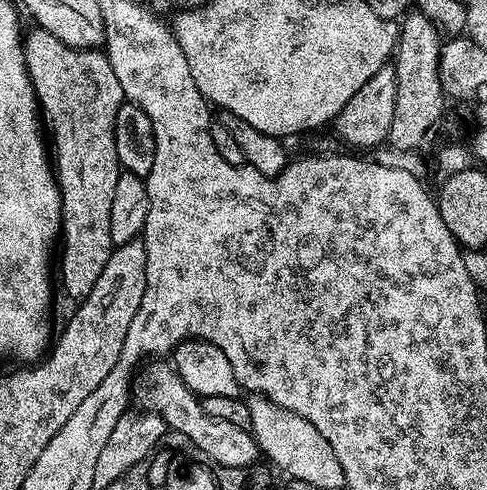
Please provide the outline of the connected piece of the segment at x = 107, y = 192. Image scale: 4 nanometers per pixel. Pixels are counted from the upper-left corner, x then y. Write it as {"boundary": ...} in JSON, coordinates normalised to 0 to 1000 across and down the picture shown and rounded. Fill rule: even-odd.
{"boundary":[[[78,53],[66,55],[66,65],[60,63],[49,71],[47,78],[47,108],[51,110],[51,135],[55,137],[55,149],[60,151],[60,159],[68,167],[68,184],[72,186],[72,196],[80,204],[80,218],[84,222],[86,235],[90,239],[97,237],[105,243],[105,269],[113,276],[113,294],[109,286],[109,341],[117,353],[117,365],[121,369],[121,394],[125,396],[125,412],[129,414],[129,461],[125,467],[125,506],[129,498],[129,533],[119,533],[117,539],[117,555],[129,561],[129,588],[138,594],[138,604],[146,612],[154,612],[152,616],[166,616],[181,604],[191,592],[191,584],[199,576],[199,567],[207,567],[207,551],[216,551],[216,535],[224,535],[224,527],[228,524],[228,514],[240,504],[232,494],[232,478],[224,478],[224,429],[232,420],[232,396],[240,382],[240,363],[244,361],[244,353],[248,349],[244,341],[244,324],[240,322],[240,290],[236,288],[236,243],[240,241],[240,224],[246,220],[251,212],[257,210],[257,198],[253,194],[253,186],[248,184],[248,167],[240,167],[240,151],[232,151],[232,135],[224,135],[224,118],[220,116],[218,104],[205,102],[203,98],[152,98],[150,94],[142,94],[133,86],[125,86],[125,78],[117,78],[111,69],[101,69],[101,61],[92,61],[90,57],[82,57]]]}

